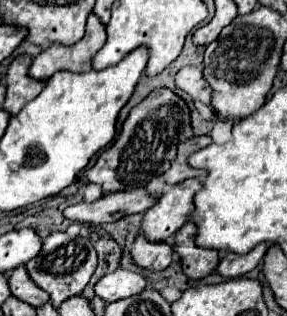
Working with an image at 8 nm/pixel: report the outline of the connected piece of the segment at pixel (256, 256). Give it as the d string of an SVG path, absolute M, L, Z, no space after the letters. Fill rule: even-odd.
M259 243L259 247L251 249L247 255L235 255L235 253L223 253L219 267L215 269L217 273L221 273L223 277L241 277L249 271L253 271L261 259L267 253L267 243Z

